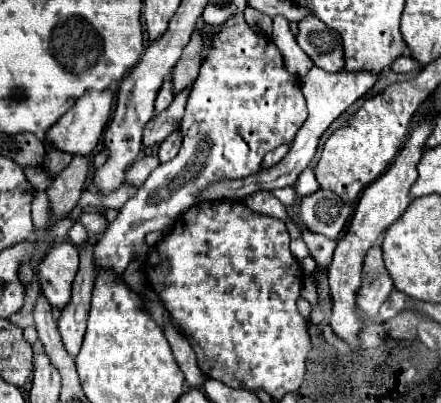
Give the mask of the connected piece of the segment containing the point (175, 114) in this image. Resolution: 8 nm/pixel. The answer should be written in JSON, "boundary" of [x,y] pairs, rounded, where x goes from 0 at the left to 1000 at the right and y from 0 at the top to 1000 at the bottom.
{"boundary":[[[433,211],[420,216],[410,231],[397,236],[392,256],[361,285],[351,285],[333,310],[329,310],[329,330],[324,330],[324,360],[329,365],[347,365],[347,360],[361,360],[383,330],[392,330],[406,305],[410,305],[410,290],[420,280],[420,261],[424,261],[424,241],[429,241],[429,226],[433,226]]]}

